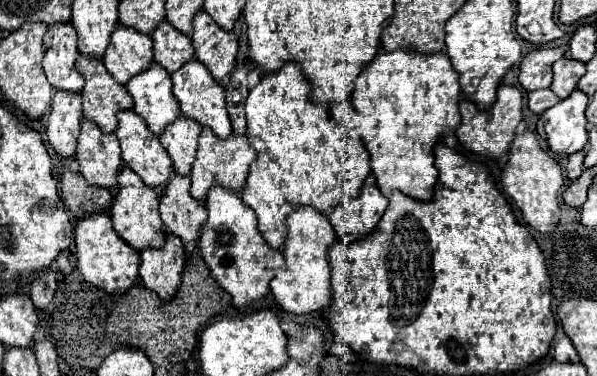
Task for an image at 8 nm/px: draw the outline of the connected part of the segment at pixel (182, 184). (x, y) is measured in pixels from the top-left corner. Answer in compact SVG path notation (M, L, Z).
M175 173L175 177L167 181L163 197L159 201L159 213L167 231L179 235L181 241L187 245L187 251L195 247L195 243L187 241L199 239L199 227L207 219L205 203L195 199L189 189L191 177Z

